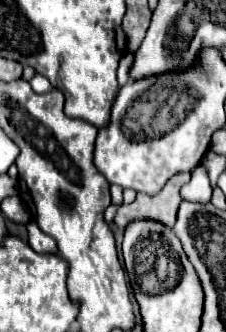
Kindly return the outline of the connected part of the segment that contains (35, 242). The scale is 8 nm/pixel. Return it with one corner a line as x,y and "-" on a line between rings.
31,219
29,223
27,223
27,231
29,231
29,245
39,253
57,253
57,245
53,245
53,239
49,237
49,235
45,235
39,227
37,227
37,223
35,223
35,219

